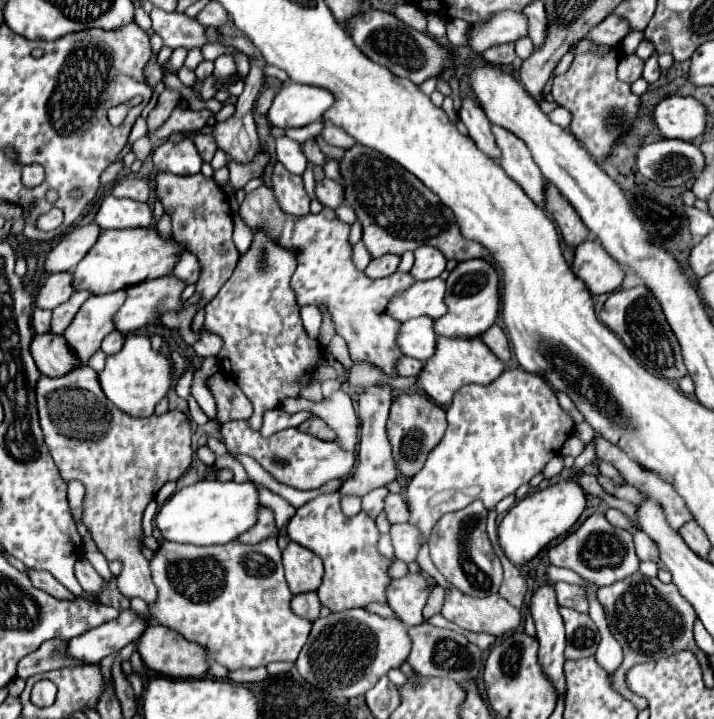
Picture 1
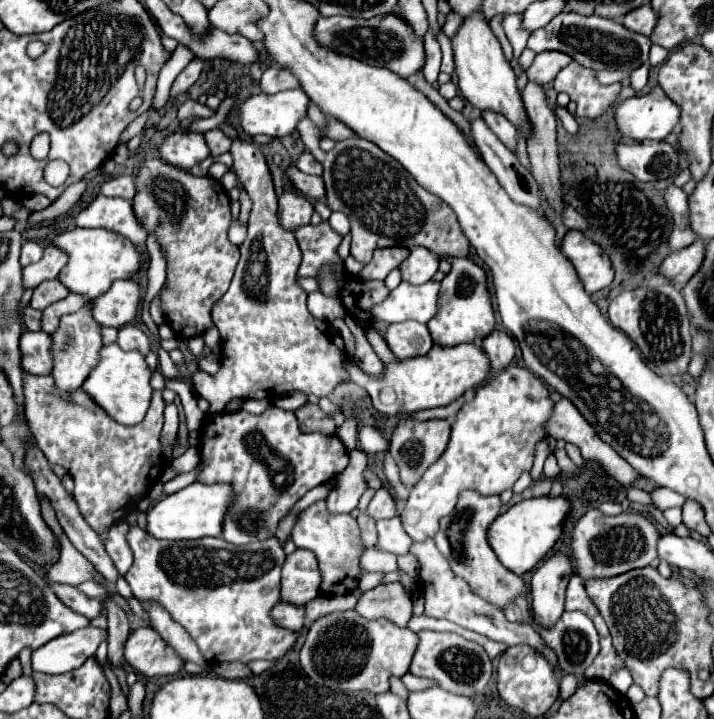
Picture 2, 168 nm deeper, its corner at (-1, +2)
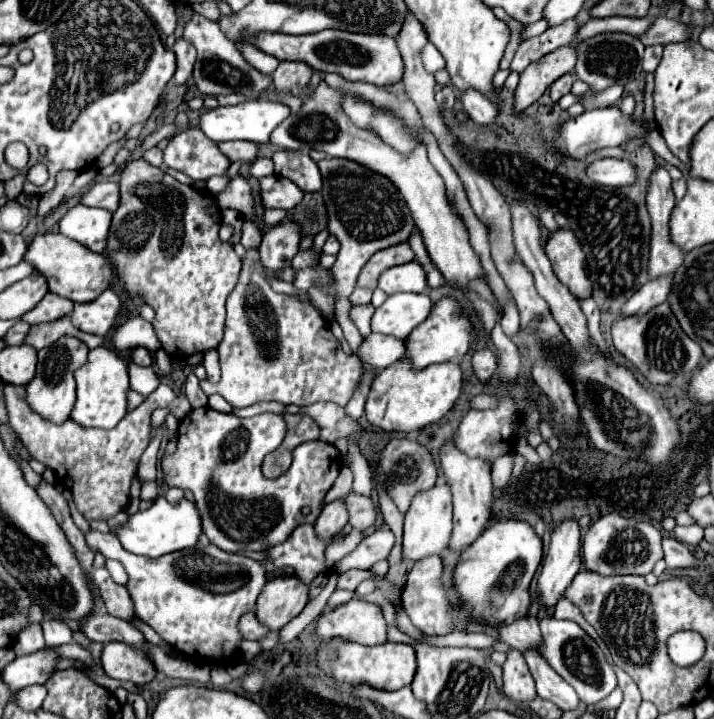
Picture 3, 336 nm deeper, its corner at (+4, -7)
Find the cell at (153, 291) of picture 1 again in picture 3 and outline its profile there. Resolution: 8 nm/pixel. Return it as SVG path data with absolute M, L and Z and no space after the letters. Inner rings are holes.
M108 288L92 302L74 304L70 320L82 332L108 336L110 330L114 328L114 322L120 310L122 310L122 300L114 290Z

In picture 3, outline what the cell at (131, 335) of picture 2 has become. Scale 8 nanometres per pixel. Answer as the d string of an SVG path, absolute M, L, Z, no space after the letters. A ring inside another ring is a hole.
M136 348L136 350L132 352L132 362L138 364L138 366L152 366L154 356L152 356L146 348Z

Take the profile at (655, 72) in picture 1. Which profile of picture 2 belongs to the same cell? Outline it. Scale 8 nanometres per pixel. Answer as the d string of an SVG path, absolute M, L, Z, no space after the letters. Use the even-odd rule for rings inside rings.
M645 63L643 67L637 67L633 73L631 73L631 87L635 91L641 91L645 85L647 85L647 77L649 77L649 63Z

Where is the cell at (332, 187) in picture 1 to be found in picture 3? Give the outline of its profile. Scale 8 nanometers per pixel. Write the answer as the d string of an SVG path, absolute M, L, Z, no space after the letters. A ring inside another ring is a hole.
M264 176L258 180L260 182L260 198L264 208L284 208L290 210L298 202L302 202L304 192L284 176Z

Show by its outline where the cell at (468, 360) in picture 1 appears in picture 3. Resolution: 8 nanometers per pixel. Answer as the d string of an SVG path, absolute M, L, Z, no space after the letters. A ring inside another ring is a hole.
M398 360L374 378L366 400L366 418L372 426L384 432L418 432L424 426L438 422L454 406L460 390L462 370L456 362L444 362L416 370L410 362Z

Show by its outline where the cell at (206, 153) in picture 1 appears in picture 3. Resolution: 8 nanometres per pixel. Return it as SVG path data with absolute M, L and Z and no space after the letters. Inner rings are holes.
M248 140L246 142L222 142L218 144L218 148L230 156L232 162L252 162L256 160L258 156L258 144L250 144Z

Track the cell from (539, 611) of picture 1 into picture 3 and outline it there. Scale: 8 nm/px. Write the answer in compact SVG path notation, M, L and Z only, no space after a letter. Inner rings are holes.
M562 520L550 536L548 552L542 560L536 592L546 608L556 606L562 592L570 586L572 578L582 566L580 558L580 526L578 520Z

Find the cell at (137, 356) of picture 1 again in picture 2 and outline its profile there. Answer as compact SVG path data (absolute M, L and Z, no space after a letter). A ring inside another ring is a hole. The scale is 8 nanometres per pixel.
M111 343L101 349L101 361L91 371L91 375L85 379L83 389L115 421L119 421L123 425L135 425L135 423L143 421L143 417L149 409L149 403L151 403L151 395L153 395L151 375L153 375L153 371L145 363L145 357L141 355L141 351L121 351L115 343Z

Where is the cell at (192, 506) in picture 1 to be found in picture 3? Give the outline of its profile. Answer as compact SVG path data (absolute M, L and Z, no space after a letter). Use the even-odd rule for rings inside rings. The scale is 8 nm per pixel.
M158 498L150 508L128 516L128 520L124 524L116 526L116 530L114 530L116 538L128 552L140 554L146 558L160 558L160 556L176 552L176 550L192 548L198 544L200 532L202 532L200 514L198 514L194 502L182 500L178 506L172 506L166 498Z

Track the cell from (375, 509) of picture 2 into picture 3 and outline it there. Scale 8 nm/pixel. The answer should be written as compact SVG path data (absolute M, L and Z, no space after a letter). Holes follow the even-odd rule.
M348 492L342 502L346 504L346 510L350 514L350 520L348 524L354 528L354 530L368 530L374 526L376 522L376 504L370 496L362 496L362 494L356 494L356 492Z

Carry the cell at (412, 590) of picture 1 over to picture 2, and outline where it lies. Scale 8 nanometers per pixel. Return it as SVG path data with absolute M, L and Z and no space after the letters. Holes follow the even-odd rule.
M383 583L365 591L355 611L365 619L385 617L399 627L407 627L413 617L413 597L401 583Z

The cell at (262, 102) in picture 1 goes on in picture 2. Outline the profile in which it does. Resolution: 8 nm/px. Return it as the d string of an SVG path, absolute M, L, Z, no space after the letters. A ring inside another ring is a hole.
M269 67L263 77L261 77L261 93L279 93L283 89L295 89L299 87L299 81L295 79L295 75L287 69L281 69L281 67Z

